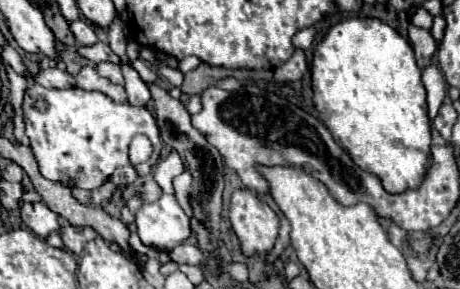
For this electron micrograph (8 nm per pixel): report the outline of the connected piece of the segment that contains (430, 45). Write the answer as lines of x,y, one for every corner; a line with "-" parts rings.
409,24
409,42
413,46
419,68
425,68
433,60
433,54
437,48
437,42
433,40
431,32
425,28
415,28

